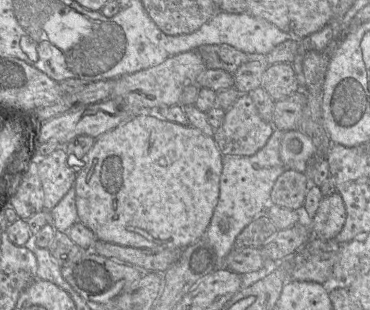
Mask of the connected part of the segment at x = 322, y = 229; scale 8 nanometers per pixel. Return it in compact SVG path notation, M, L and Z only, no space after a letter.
M338 192L323 197L312 219L312 237L333 241L341 232L346 216L345 204Z

